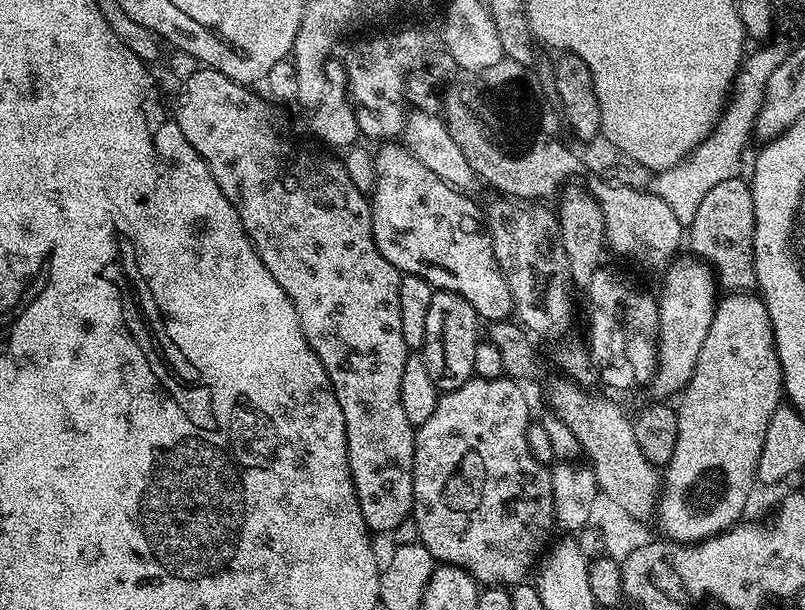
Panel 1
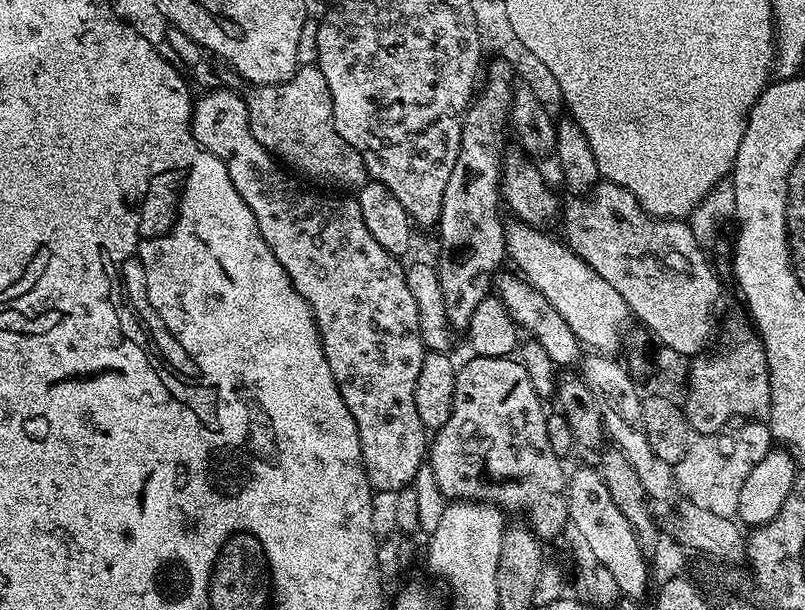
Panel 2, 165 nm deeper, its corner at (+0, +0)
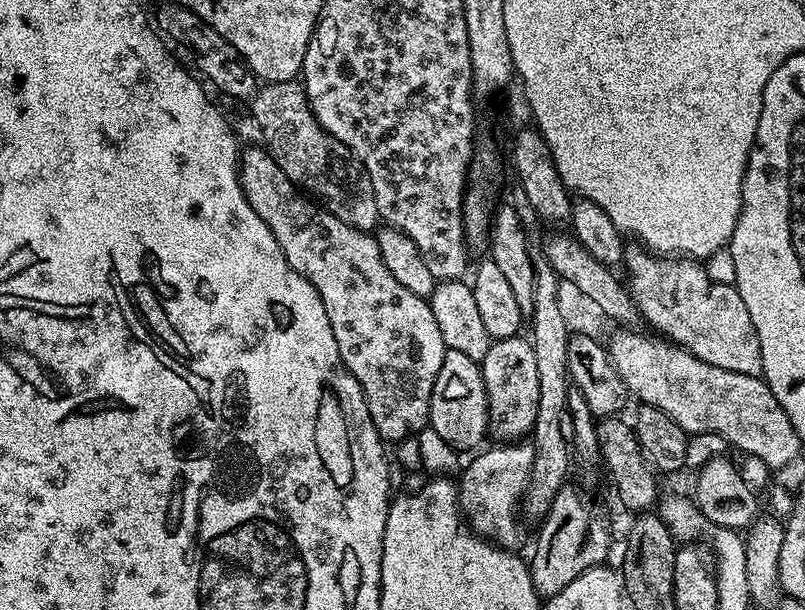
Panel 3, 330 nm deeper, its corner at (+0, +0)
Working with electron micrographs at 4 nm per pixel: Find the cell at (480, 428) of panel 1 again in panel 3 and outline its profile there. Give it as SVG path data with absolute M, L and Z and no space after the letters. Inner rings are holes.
M523 335L493 340L486 358L479 361L488 399L488 431L496 442L516 442L527 437L538 413L537 359L531 339Z

